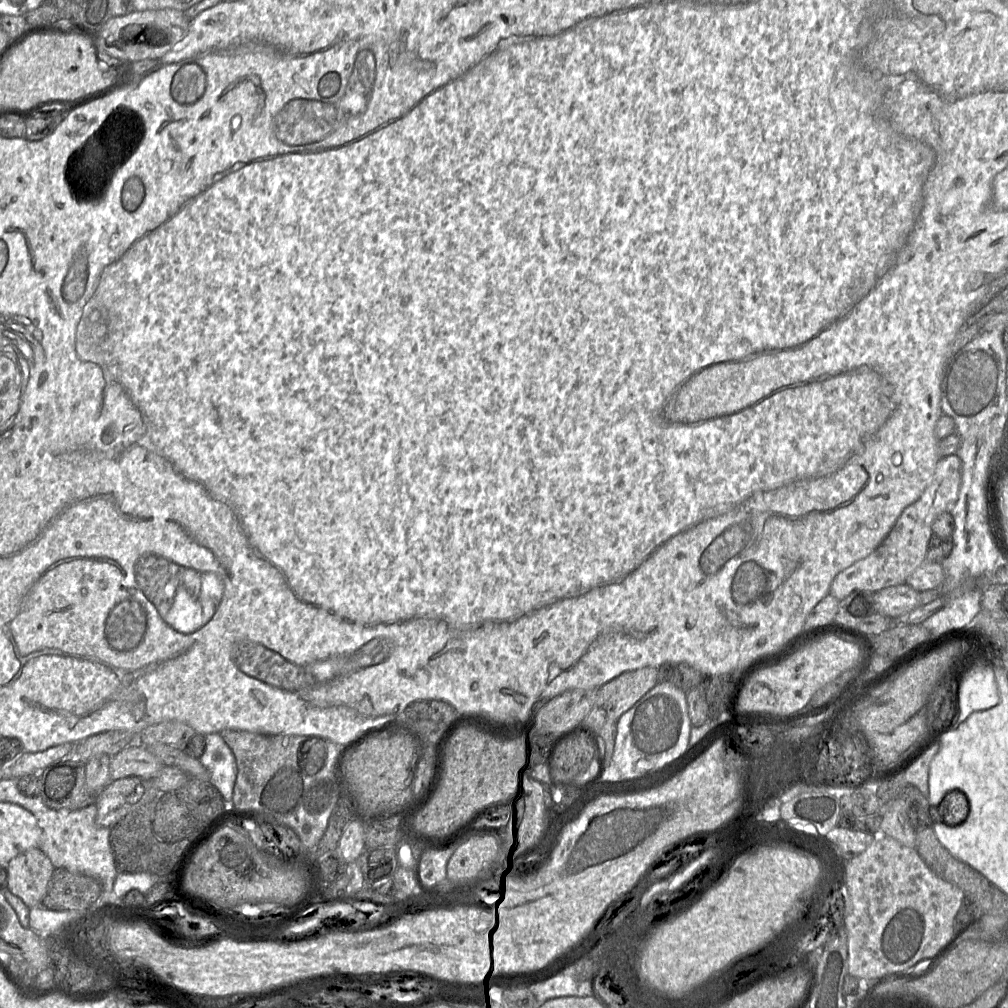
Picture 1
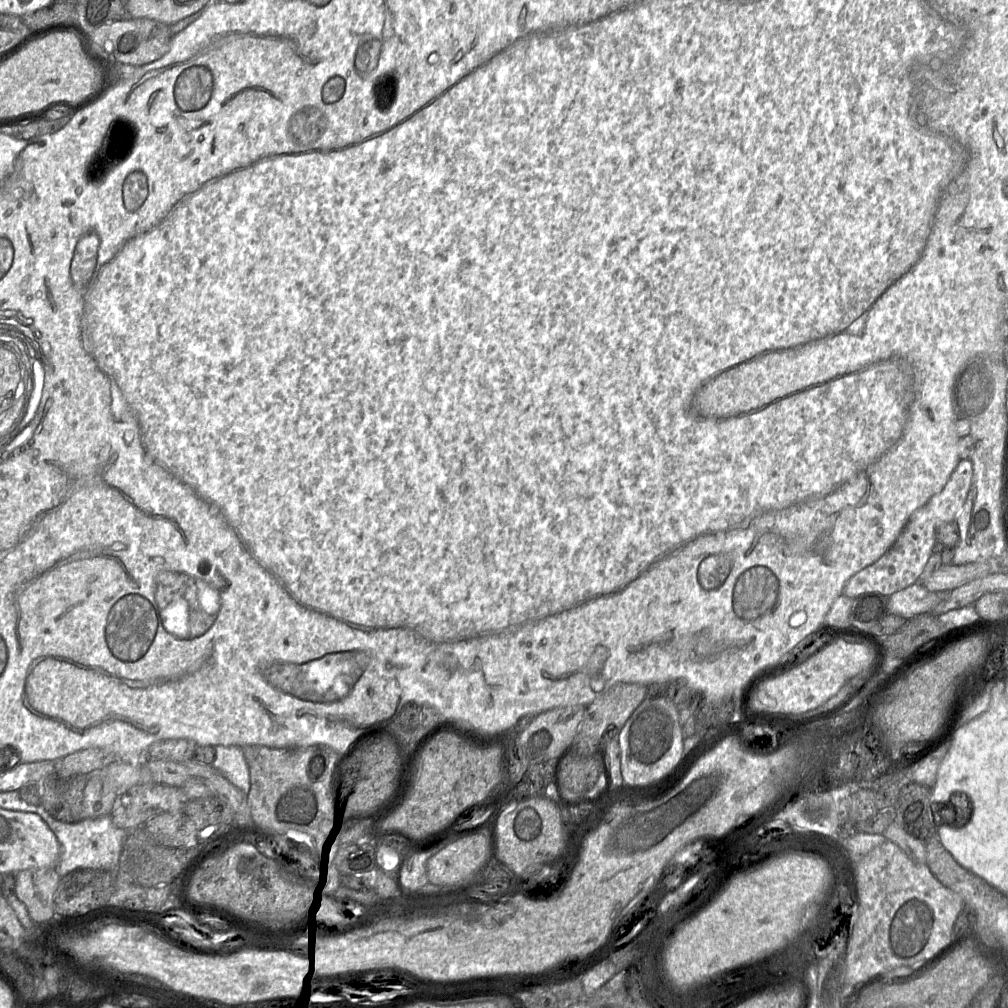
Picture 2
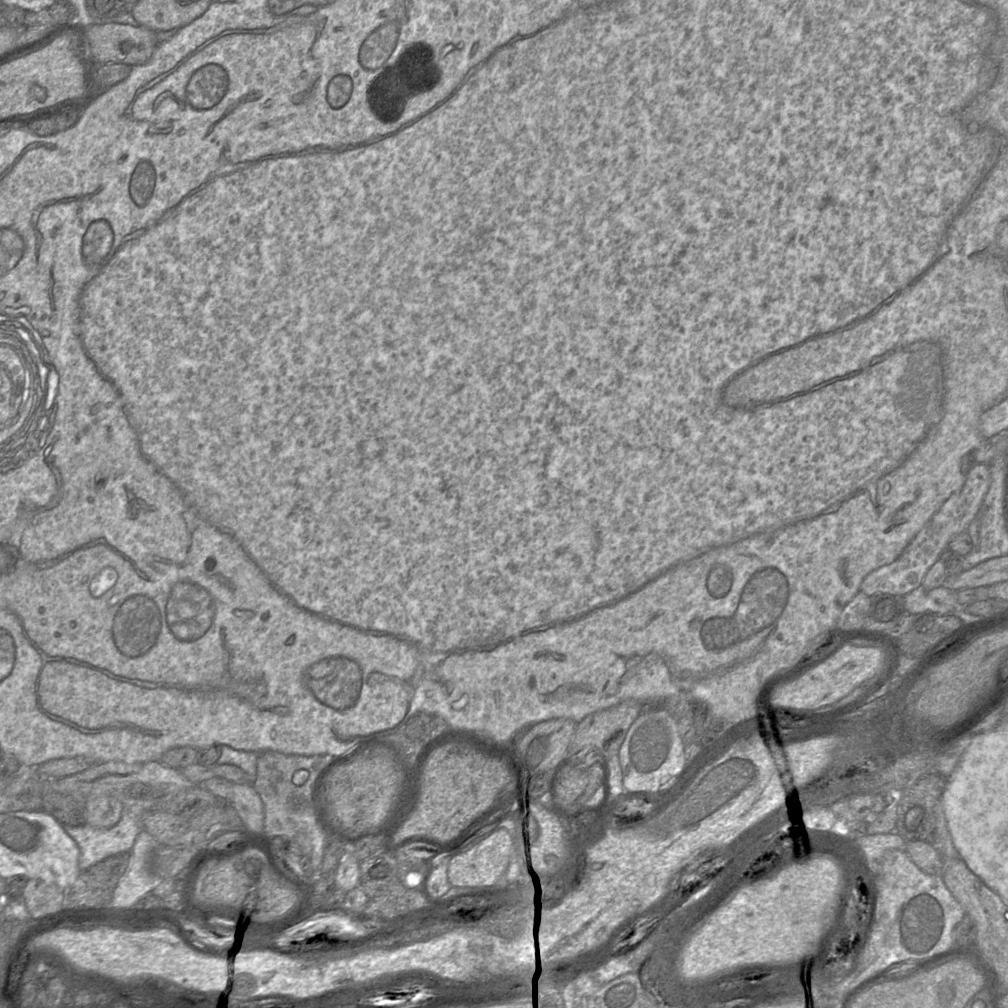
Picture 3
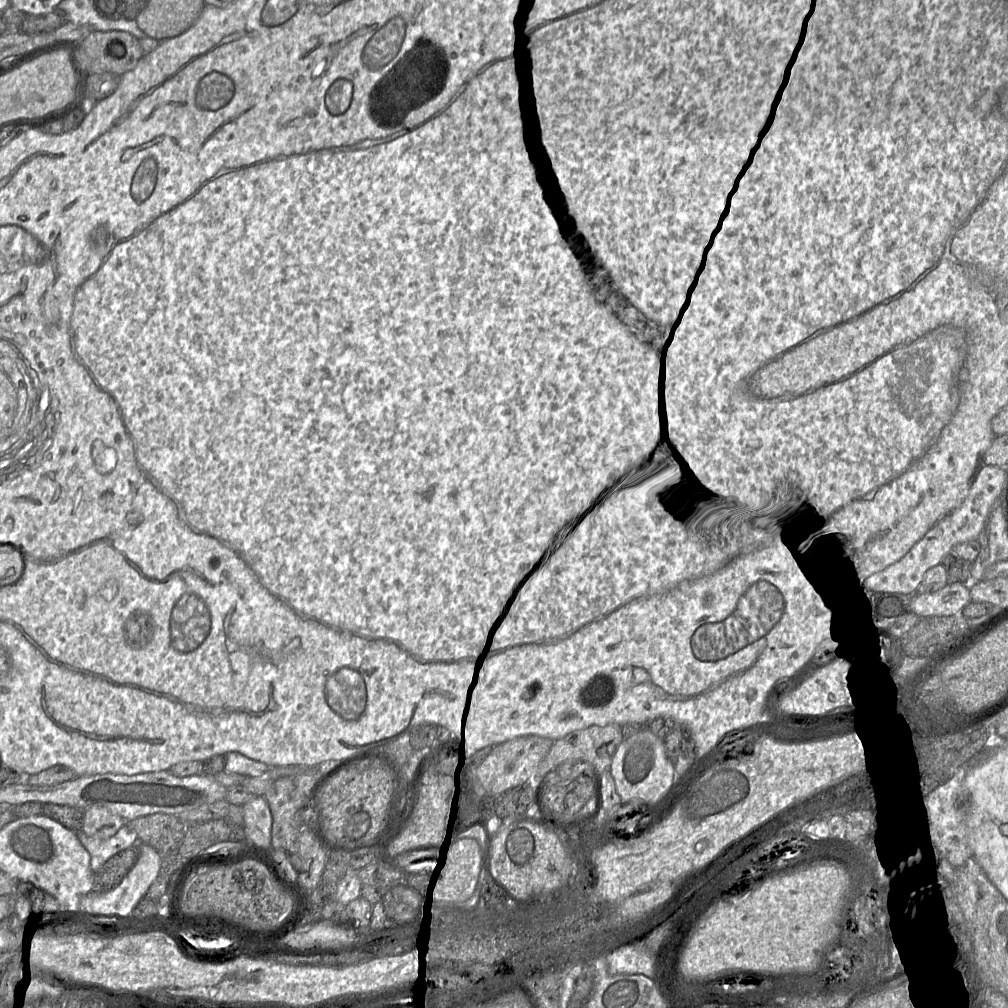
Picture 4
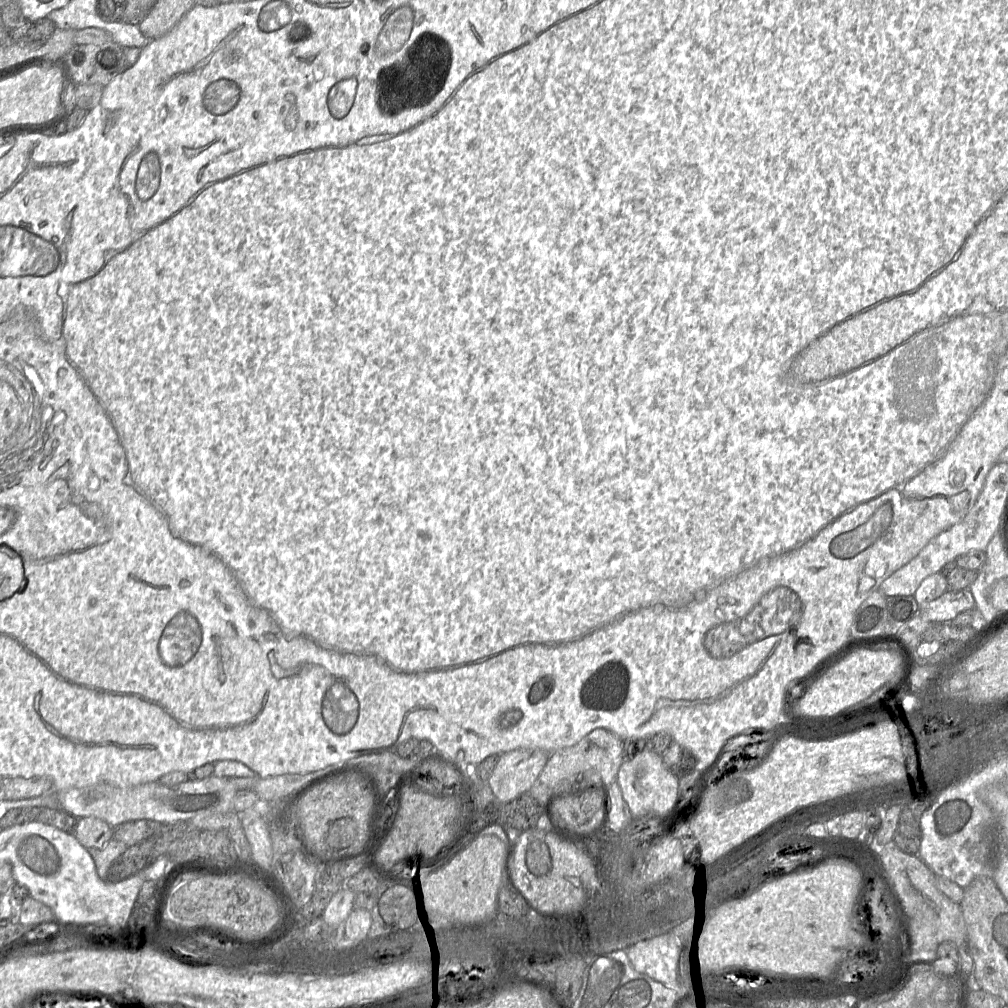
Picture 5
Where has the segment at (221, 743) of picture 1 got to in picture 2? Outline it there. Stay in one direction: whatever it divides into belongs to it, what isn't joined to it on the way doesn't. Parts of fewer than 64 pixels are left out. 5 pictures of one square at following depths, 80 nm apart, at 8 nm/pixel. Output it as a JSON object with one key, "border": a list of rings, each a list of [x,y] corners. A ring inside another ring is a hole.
{"border":[[[215,746],[212,766],[245,794],[250,788],[249,768],[242,747]]]}

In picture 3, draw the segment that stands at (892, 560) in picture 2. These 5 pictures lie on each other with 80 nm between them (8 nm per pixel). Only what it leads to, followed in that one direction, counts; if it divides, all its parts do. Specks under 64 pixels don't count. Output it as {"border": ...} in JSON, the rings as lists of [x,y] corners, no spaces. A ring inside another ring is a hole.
{"border":[[[974,463],[967,472],[963,487],[943,503],[895,561],[875,569],[863,579],[860,592],[870,597],[878,594],[905,596],[918,588],[931,566],[939,558],[946,556],[948,544],[952,538],[967,530],[980,509],[990,481],[988,464]]]}

